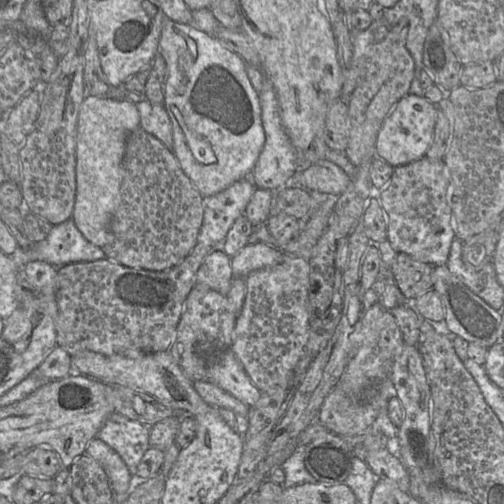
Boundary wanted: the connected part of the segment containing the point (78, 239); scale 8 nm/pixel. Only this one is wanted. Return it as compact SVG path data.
M72 218L54 225L45 239L31 247L23 249L18 245L9 256L19 270L31 261L44 261L58 268L69 263L106 258L100 247L82 235Z

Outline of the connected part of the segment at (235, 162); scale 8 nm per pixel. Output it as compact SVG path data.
M165 17L161 29L158 53L160 53L167 67L167 78L165 81L164 103L162 104L168 114L172 125L173 153L177 158L181 169L191 180L194 187L203 197L214 195L228 188L234 182L251 175L251 172L257 162L259 154L265 143L265 131L261 119L261 104L259 94L253 88L247 72L245 61L235 52L224 46L214 35L209 35L194 24L182 24Z

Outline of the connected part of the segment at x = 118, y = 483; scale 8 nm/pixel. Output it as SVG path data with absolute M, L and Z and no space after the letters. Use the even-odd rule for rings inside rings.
M95 437L85 453L94 458L106 472L115 494L124 494L131 487L132 474L121 456L107 443Z

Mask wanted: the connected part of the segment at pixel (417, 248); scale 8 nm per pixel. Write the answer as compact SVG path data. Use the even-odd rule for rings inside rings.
M422 158L393 168L389 183L378 191L387 218L387 241L397 253L406 253L432 266L446 265L455 232L446 193L448 173L442 160Z

